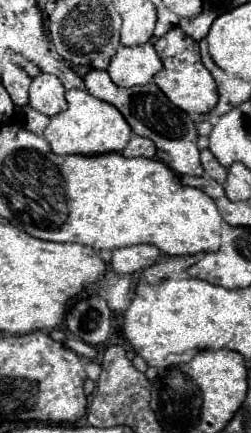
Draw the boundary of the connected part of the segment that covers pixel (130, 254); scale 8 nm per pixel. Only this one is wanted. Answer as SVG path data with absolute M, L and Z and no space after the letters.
M149 243L127 245L127 247L119 247L113 251L109 267L111 267L111 271L115 271L119 275L129 275L129 273L149 267L159 255L161 255L161 251Z

